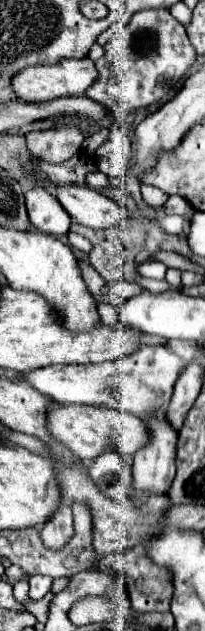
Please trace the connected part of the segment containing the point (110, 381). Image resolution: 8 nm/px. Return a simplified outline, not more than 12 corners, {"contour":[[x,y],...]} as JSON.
{"contour":[[162,346],[102,364],[26,372],[62,404],[146,420],[184,360]]}

